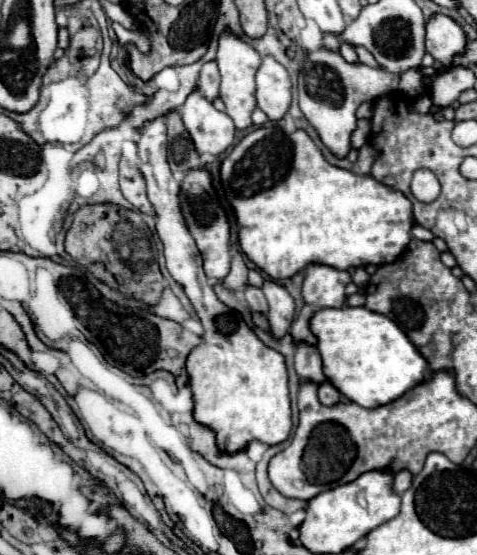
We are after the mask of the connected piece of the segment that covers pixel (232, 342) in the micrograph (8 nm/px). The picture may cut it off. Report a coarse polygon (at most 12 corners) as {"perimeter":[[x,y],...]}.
{"perimeter":[[163,117],[137,147],[167,269],[205,327],[185,363],[229,455],[291,433],[285,361],[217,299]]}

